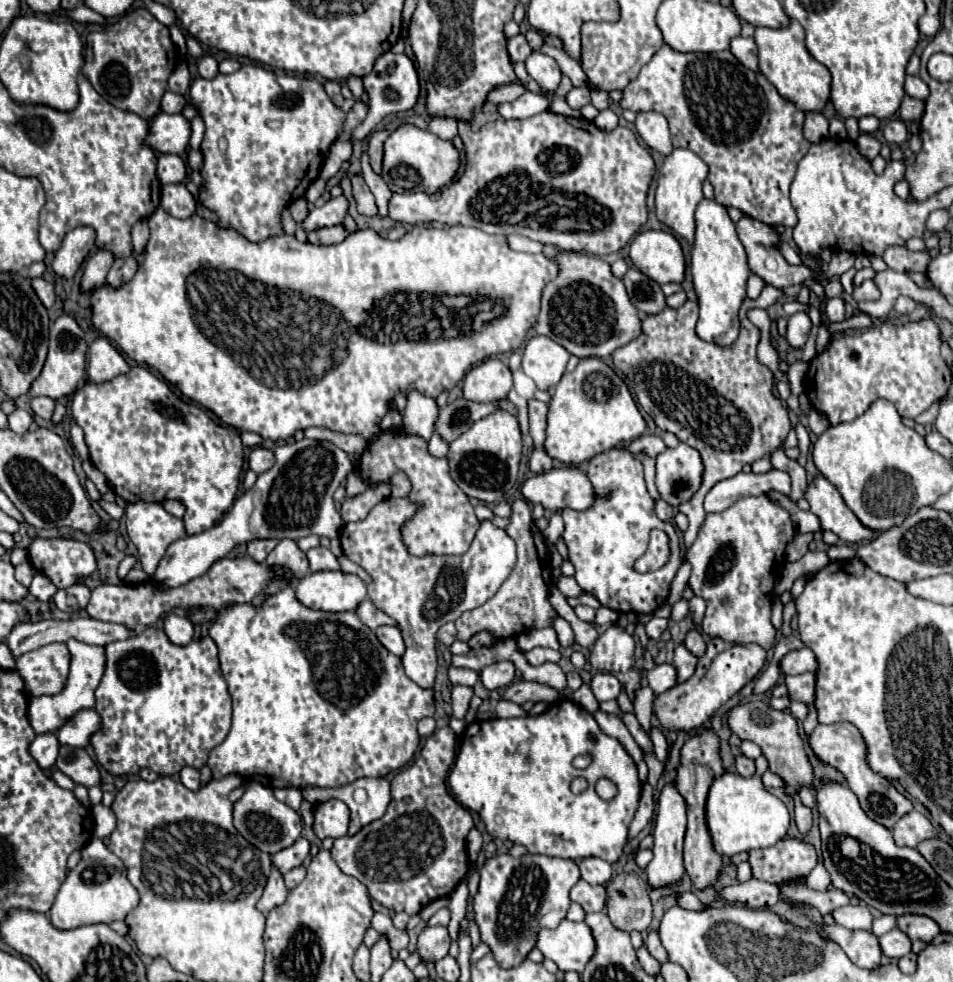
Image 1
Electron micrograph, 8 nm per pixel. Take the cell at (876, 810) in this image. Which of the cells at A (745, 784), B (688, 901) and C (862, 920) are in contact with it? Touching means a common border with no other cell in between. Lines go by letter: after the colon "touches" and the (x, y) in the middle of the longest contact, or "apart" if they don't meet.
A: apart
B: apart
C: apart

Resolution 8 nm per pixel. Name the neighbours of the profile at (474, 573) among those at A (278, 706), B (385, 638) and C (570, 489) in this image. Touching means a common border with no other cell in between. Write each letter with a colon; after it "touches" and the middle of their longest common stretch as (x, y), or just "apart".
A: touches (403, 668)
B: touches (402, 639)
C: apart

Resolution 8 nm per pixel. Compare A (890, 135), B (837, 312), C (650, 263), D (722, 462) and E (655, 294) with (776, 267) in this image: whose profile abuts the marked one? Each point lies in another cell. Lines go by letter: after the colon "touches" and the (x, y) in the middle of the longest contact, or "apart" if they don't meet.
A: apart
B: apart
C: apart
D: touches (773, 286)
E: apart

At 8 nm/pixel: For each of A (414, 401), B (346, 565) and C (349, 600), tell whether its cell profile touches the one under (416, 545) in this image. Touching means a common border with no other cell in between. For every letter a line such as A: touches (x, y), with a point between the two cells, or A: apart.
A: touches (415, 434)
B: apart
C: apart

